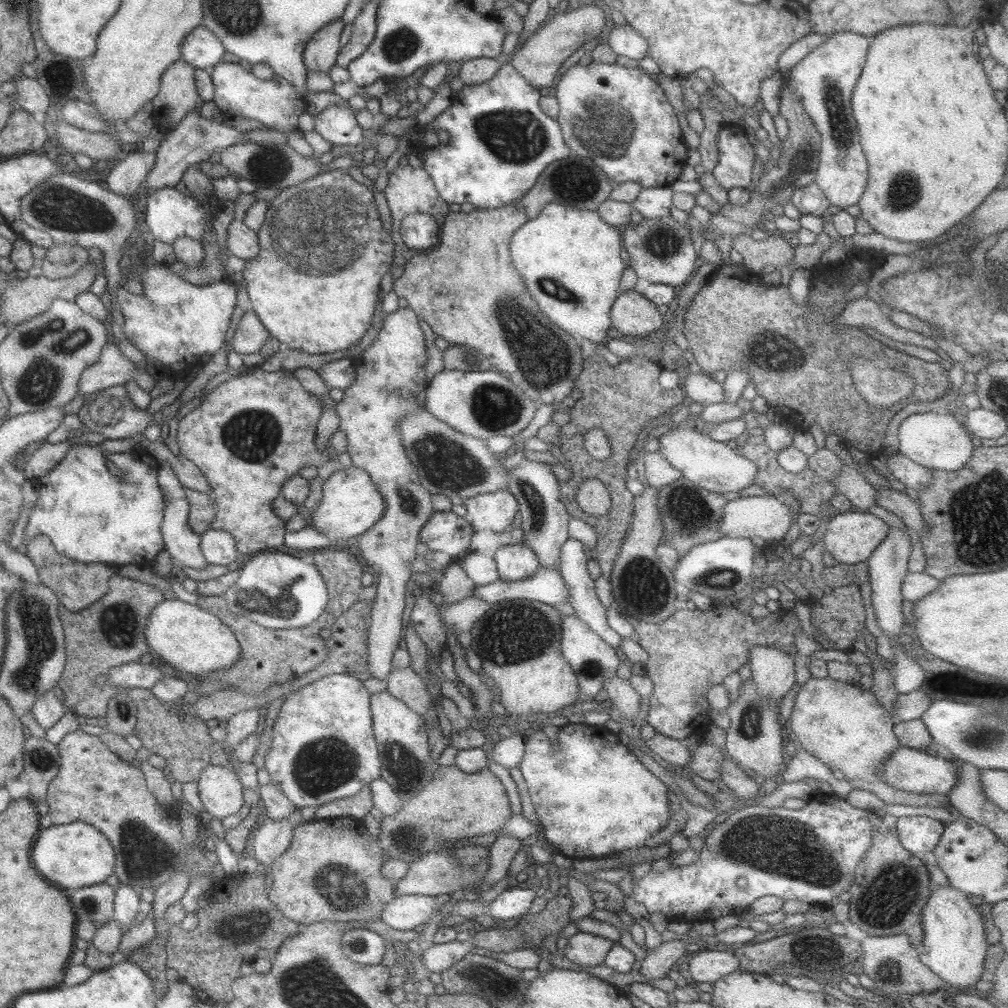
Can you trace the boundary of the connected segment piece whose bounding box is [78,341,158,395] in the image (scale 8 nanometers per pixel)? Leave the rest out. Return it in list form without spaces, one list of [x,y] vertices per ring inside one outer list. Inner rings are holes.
[[[110,341],[104,345],[98,362],[80,374],[78,392],[88,395],[116,384],[126,385],[128,380],[134,380],[148,392],[158,383],[147,370],[138,369],[132,360],[123,356],[120,347]]]

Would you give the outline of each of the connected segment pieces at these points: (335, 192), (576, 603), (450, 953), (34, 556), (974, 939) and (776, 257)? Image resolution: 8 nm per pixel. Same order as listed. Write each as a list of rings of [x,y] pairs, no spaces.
[[[332,169],[331,171],[316,174],[316,176],[310,177],[297,185],[280,190],[268,201],[268,206],[266,221],[263,222],[263,226],[257,232],[260,252],[258,256],[245,260],[245,268],[242,272],[250,300],[249,308],[258,315],[269,334],[281,343],[288,344],[292,350],[304,350],[308,354],[320,355],[349,349],[360,338],[362,339],[371,326],[372,316],[374,316],[374,310],[376,310],[376,302],[378,302],[380,282],[382,282],[384,274],[393,269],[395,242],[392,235],[383,228],[372,190],[357,182],[347,171]]]
[[[568,538],[568,540],[562,545],[558,568],[561,578],[569,589],[569,598],[571,598],[570,605],[574,608],[575,615],[579,620],[582,620],[592,632],[597,636],[600,636],[606,644],[618,650],[625,638],[620,637],[620,634],[617,634],[609,626],[607,620],[607,608],[603,606],[602,602],[598,599],[595,590],[595,581],[590,578],[590,574],[587,570],[588,561],[582,542],[574,538]]]
[[[472,938],[466,942],[452,940],[444,944],[433,944],[428,950],[424,950],[419,958],[431,972],[442,972],[470,953],[474,946]]]
[[[46,535],[35,536],[27,547],[26,555],[36,566],[41,583],[55,593],[60,605],[68,608],[68,611],[79,612],[109,592],[111,579],[116,575],[115,570],[109,565],[104,563],[84,564],[67,558],[54,550],[50,537]]]
[[[948,886],[932,890],[921,913],[924,940],[920,945],[919,959],[947,984],[964,991],[973,991],[984,972],[989,946],[978,906],[969,902],[965,892]]]
[[[751,232],[740,234],[734,237],[733,248],[742,255],[744,266],[756,273],[765,266],[781,270],[784,266],[794,265],[794,248],[781,233],[768,232],[762,240],[754,240]]]

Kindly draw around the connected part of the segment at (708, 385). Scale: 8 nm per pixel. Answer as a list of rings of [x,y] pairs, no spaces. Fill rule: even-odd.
[[[694,366],[691,369],[693,370],[688,372],[688,376],[682,382],[682,388],[693,402],[704,407],[708,404],[724,401],[722,383],[718,383],[714,376],[703,370],[697,372]]]

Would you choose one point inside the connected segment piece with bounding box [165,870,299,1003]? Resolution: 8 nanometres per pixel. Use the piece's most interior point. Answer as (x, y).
(232, 927)

